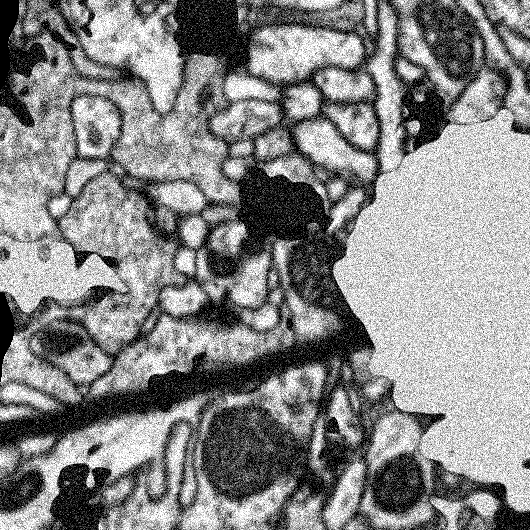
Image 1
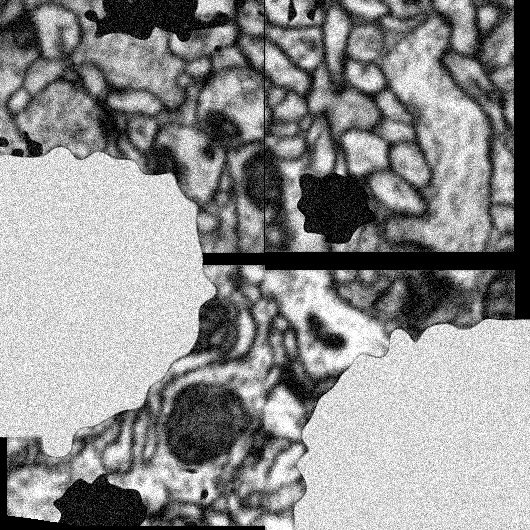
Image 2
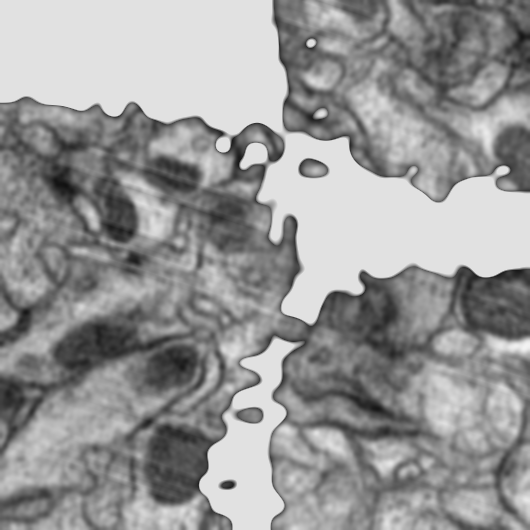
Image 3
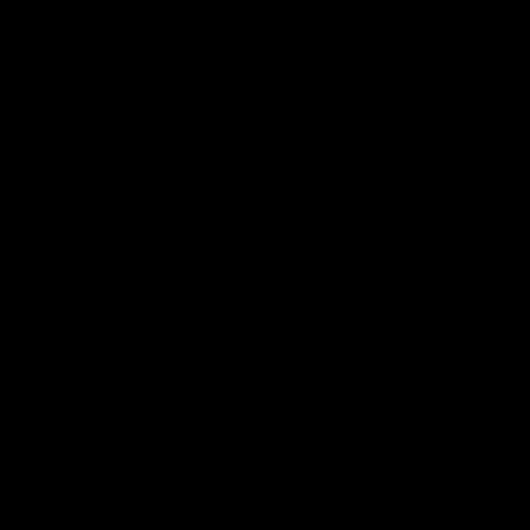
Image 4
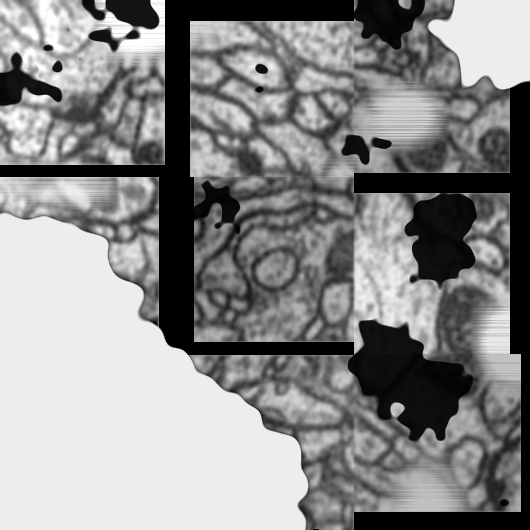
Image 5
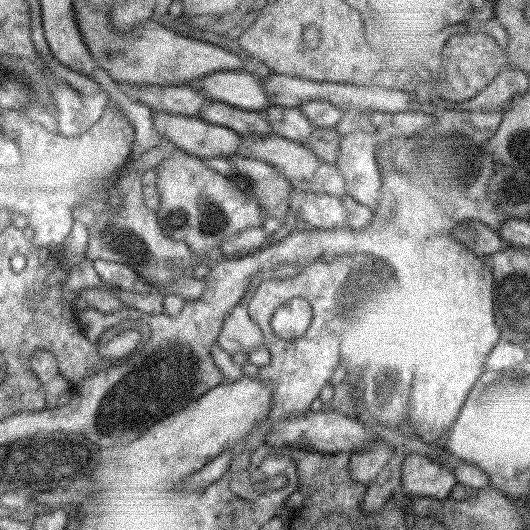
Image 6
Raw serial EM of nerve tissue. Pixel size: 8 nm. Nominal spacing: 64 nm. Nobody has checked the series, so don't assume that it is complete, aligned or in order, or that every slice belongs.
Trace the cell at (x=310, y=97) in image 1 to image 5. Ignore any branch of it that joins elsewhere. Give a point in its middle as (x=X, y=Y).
(x=206, y=72)

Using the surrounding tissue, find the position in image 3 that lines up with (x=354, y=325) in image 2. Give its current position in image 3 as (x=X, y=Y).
(x=339, y=340)

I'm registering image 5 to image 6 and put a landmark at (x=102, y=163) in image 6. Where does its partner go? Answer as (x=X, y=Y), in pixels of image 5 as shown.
(x=84, y=86)

